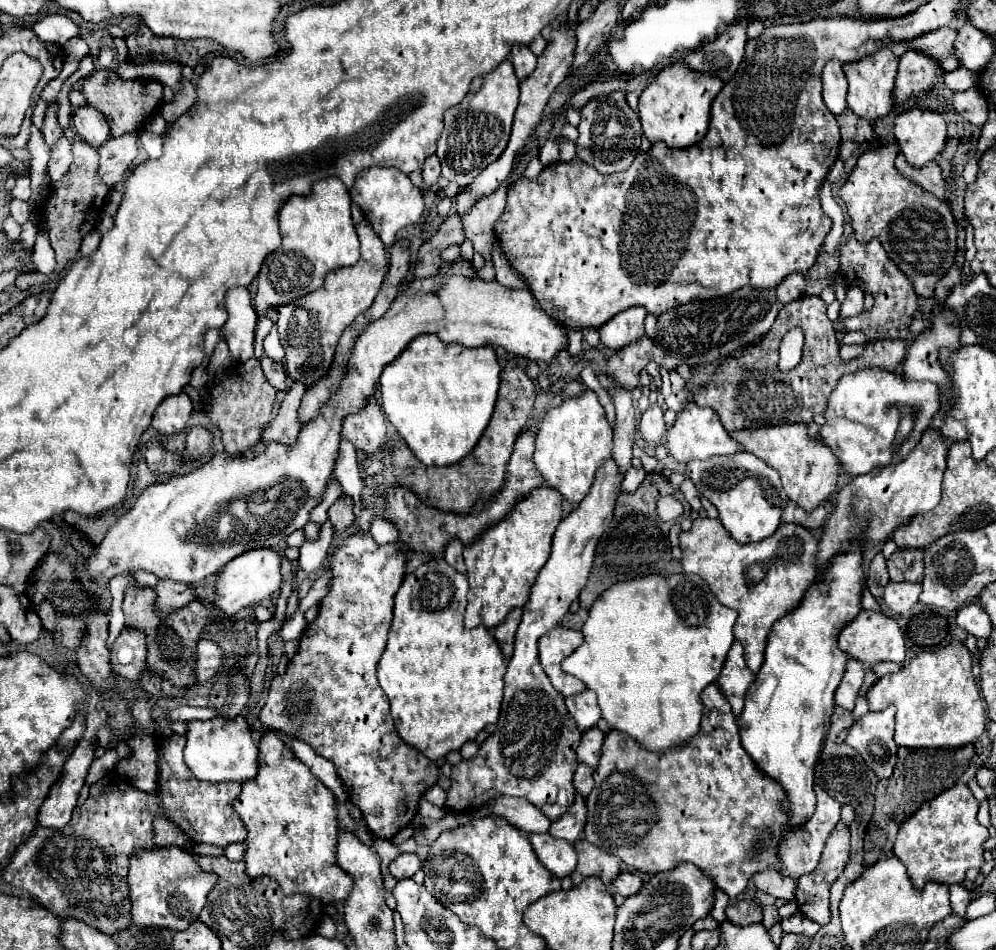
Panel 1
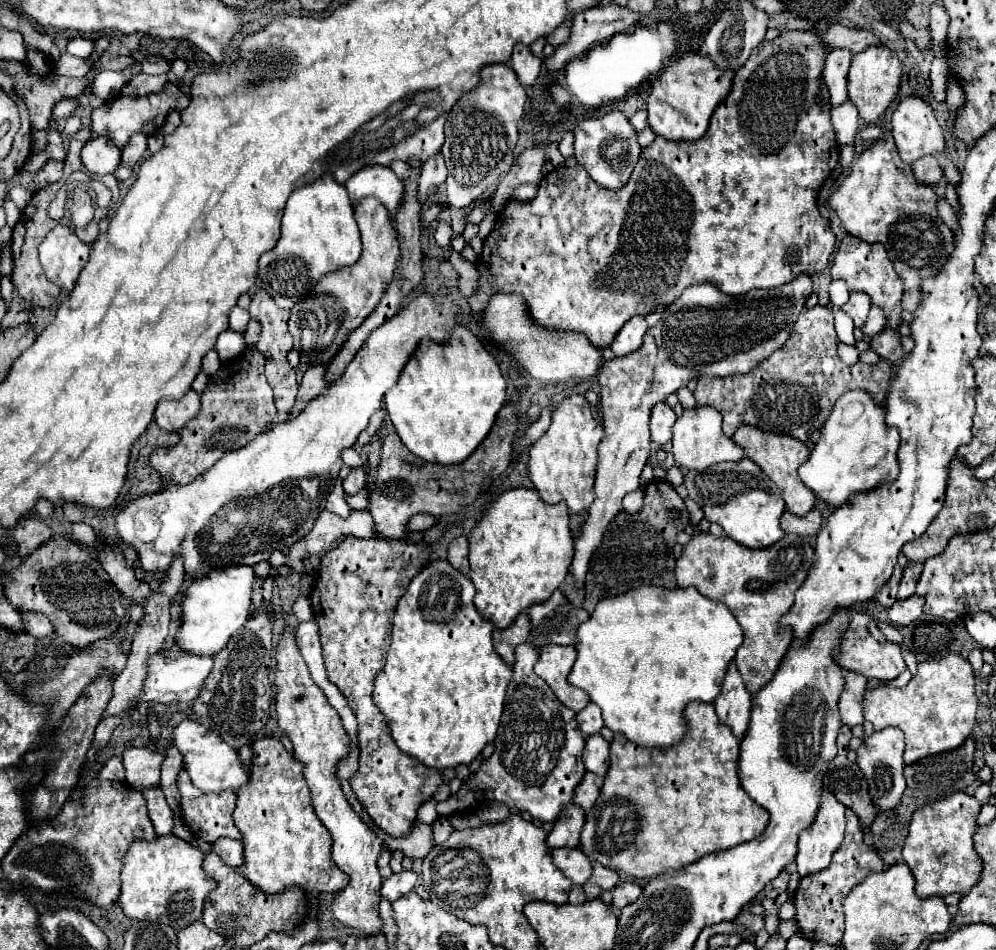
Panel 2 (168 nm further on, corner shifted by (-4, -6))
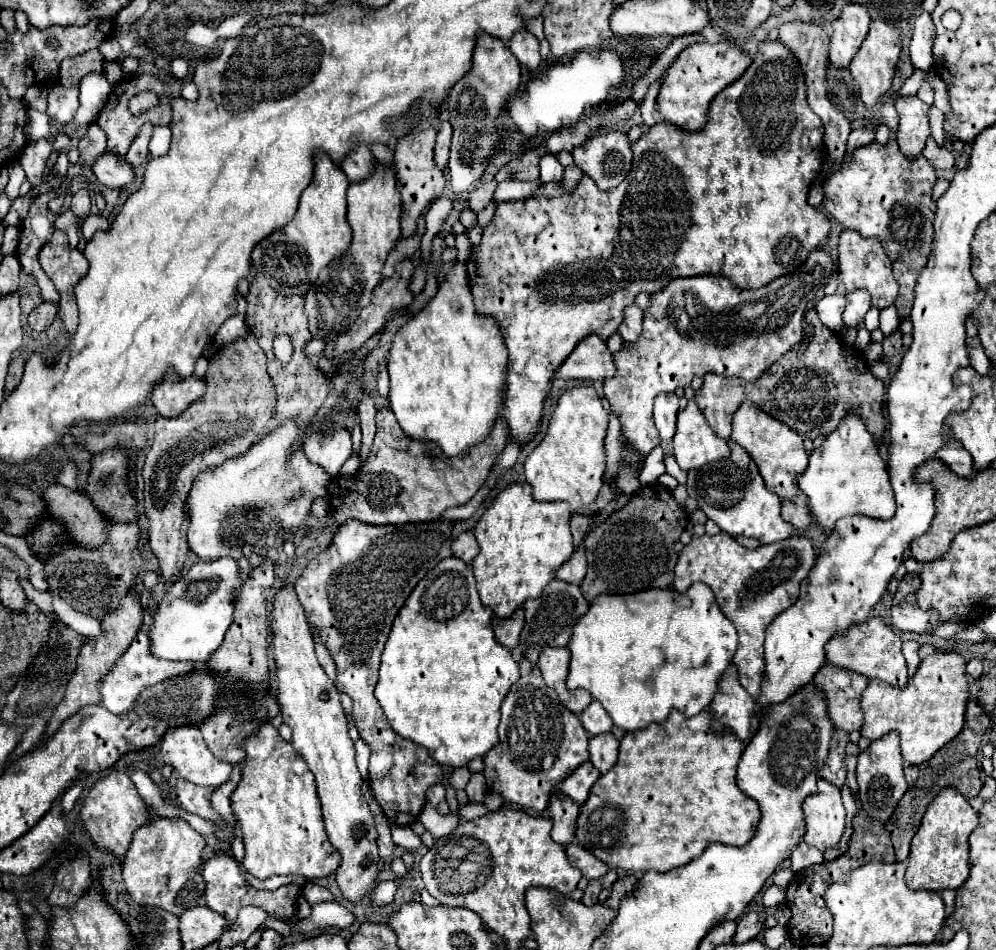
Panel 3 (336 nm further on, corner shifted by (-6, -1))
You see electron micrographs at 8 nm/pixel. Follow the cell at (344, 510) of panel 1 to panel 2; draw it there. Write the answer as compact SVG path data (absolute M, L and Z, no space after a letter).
M356 468L356 470L352 470L350 472L350 476L344 480L344 492L346 494L356 494L356 492L360 492L364 486L366 486L366 482L368 482L368 478L366 478L368 474L360 468Z

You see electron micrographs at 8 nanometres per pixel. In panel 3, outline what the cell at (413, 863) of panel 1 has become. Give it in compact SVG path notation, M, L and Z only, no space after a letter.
M382 881L378 887L372 891L372 901L374 905L390 905L396 895L396 883L394 881Z

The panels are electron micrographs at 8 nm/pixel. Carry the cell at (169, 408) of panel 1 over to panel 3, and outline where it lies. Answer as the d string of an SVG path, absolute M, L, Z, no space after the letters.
M192 375L188 379L176 379L176 377L166 377L160 381L154 391L152 391L152 403L158 409L162 417L178 417L192 401L200 399L204 395L206 383L204 379Z

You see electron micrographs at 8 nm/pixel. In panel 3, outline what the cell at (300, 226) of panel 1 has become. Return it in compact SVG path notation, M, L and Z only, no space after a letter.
M316 153L316 167L312 183L300 195L300 205L286 229L274 231L252 251L254 269L264 273L282 295L304 295L304 285L318 277L320 269L330 261L344 257L352 243L352 229L346 219L346 189L348 179L340 167L332 163L326 153Z

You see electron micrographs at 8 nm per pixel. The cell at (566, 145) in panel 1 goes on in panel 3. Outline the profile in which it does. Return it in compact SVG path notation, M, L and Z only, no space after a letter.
M568 165L566 171L564 171L564 177L562 177L562 185L570 189L570 187L574 187L578 183L580 177L582 177L582 171L576 165Z

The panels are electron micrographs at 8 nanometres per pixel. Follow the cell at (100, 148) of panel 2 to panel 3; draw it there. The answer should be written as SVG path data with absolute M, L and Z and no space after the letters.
M102 153L94 161L92 171L100 183L104 183L106 187L114 187L114 189L124 187L134 179L132 167L122 157L112 157L112 153Z

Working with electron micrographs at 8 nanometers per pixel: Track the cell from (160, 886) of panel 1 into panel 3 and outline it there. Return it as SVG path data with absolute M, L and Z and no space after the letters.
M154 819L150 825L138 827L134 831L132 845L124 857L124 869L122 877L126 883L126 891L138 905L154 905L160 907L172 915L182 915L186 909L192 909L198 905L206 885L202 877L202 853L204 853L206 841L202 835L198 835L188 823L180 819Z

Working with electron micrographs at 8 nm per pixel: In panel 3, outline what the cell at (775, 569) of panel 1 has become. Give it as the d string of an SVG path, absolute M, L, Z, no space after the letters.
M702 535L692 537L688 545L680 551L674 569L674 589L686 591L692 583L702 581L712 587L720 609L738 629L738 651L732 663L738 667L740 685L754 697L760 697L764 681L764 631L772 619L796 603L800 583L808 577L816 553L806 537L790 537L772 545L760 545L756 549L746 549L738 545L730 535Z

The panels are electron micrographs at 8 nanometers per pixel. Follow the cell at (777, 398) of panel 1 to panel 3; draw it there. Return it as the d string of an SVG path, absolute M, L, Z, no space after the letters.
M822 327L804 351L790 351L786 357L776 361L768 373L762 373L756 381L740 381L740 377L704 375L704 385L694 395L698 407L704 411L710 427L724 439L730 439L730 423L734 411L744 403L752 401L770 417L786 423L802 437L826 437L836 429L848 409L856 409L864 419L868 431L880 441L886 429L884 383L876 379L866 363L858 357L844 357L842 343L834 331Z

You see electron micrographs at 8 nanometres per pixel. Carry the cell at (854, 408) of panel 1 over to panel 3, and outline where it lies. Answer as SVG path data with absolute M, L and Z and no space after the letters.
M846 411L840 425L822 441L810 455L808 469L798 477L798 489L808 497L812 517L830 531L840 517L868 515L876 519L888 519L894 515L894 489L886 471L886 463L880 457L876 439L868 433L864 421L856 411Z

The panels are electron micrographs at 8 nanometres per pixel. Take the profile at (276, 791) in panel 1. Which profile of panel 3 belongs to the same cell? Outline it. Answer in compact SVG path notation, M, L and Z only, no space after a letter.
M264 723L256 735L248 737L244 749L246 749L246 761L242 769L242 779L230 797L234 817L240 825L246 847L242 867L256 879L268 879L272 875L300 875L304 879L320 879L336 873L340 865L340 855L328 841L322 823L320 801L316 795L314 775L308 769L306 761L296 753L290 741L284 741L280 737L278 729L272 723Z

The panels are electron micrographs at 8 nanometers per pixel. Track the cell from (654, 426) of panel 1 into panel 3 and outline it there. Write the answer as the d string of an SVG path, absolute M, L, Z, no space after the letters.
M660 393L654 401L654 423L660 433L662 443L672 441L676 429L676 413L678 413L678 397L676 393Z

